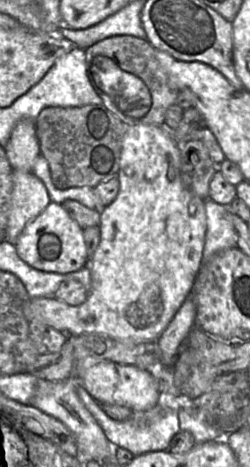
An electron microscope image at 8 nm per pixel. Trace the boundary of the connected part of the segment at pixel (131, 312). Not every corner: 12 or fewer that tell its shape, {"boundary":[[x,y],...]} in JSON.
{"boundary":[[131,125],[91,289],[24,306],[67,335],[154,342],[202,266],[180,143]]}

